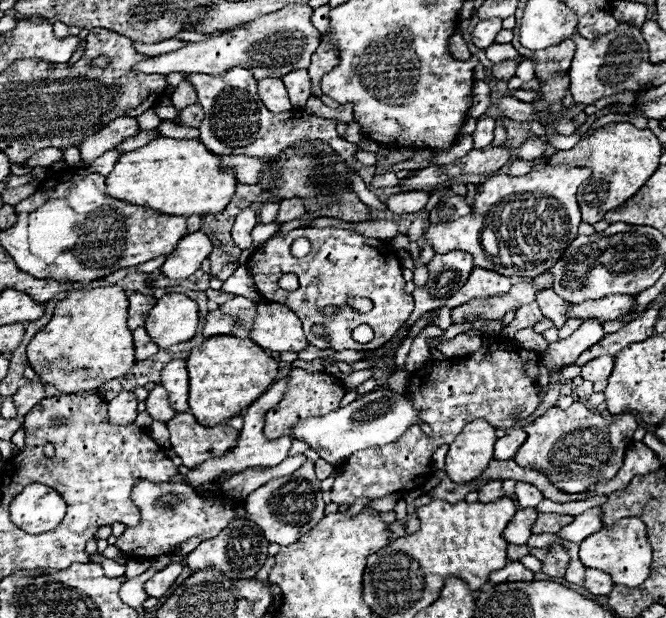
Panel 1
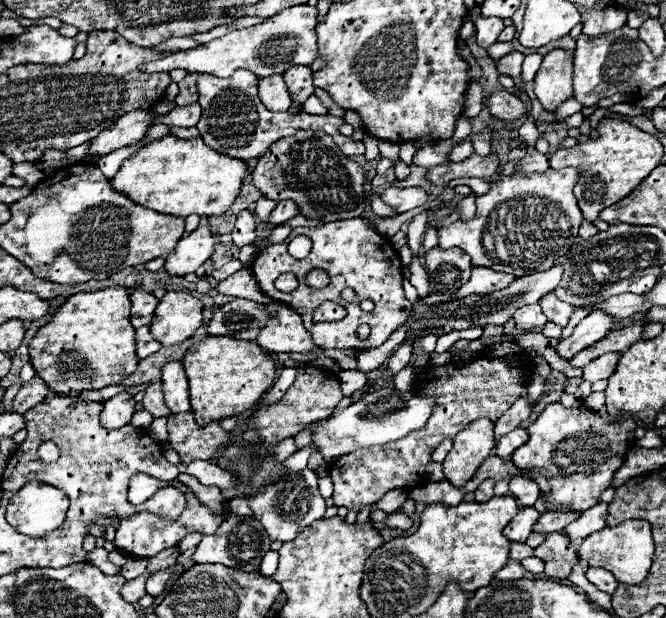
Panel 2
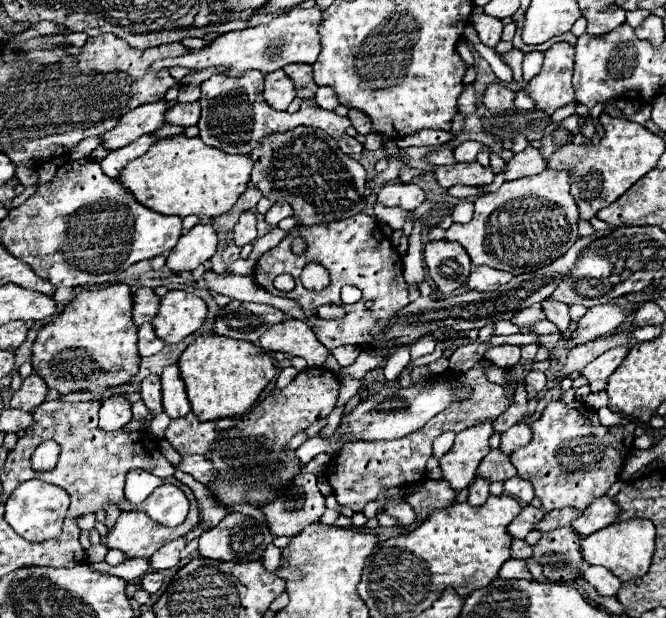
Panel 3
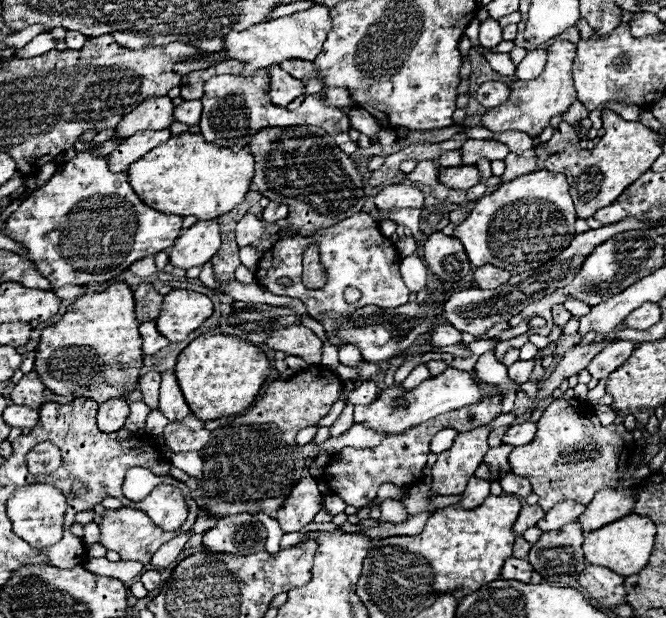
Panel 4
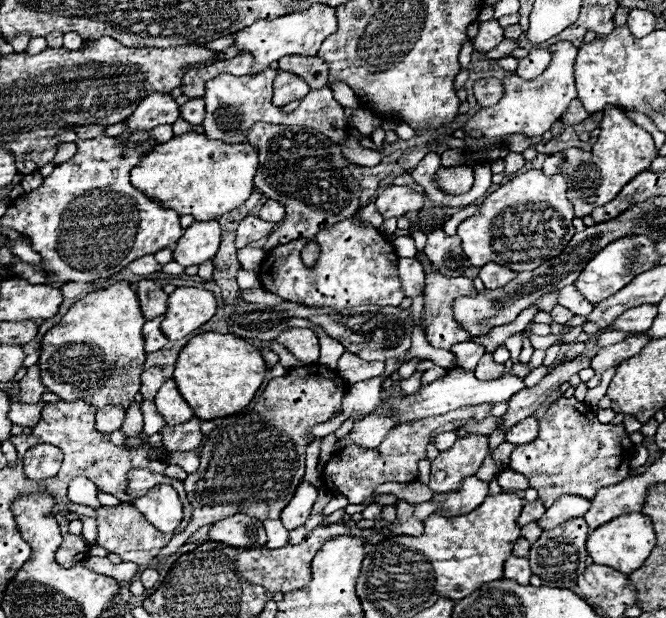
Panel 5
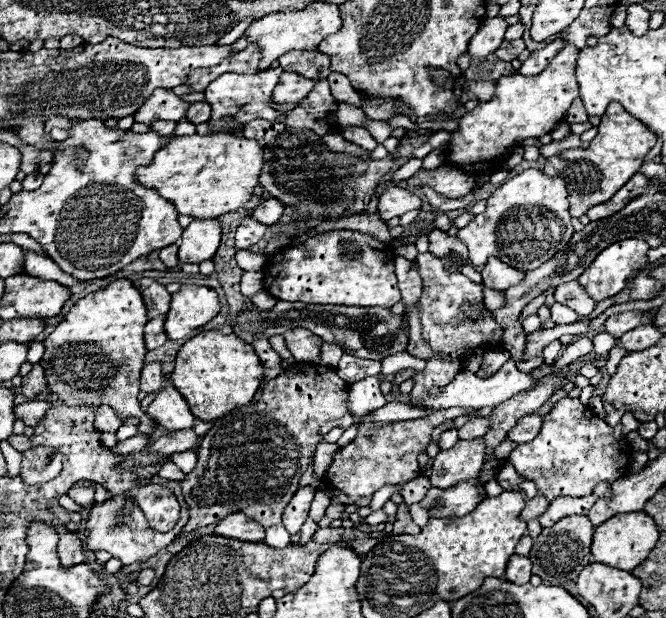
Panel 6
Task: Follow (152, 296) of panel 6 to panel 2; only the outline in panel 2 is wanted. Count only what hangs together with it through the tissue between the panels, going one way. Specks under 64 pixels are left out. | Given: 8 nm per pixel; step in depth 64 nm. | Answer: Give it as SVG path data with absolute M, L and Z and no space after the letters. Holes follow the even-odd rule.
M134 290L130 294L130 300L132 300L132 314L130 314L132 326L140 328L140 326L150 324L160 300L152 292L146 292L146 290Z

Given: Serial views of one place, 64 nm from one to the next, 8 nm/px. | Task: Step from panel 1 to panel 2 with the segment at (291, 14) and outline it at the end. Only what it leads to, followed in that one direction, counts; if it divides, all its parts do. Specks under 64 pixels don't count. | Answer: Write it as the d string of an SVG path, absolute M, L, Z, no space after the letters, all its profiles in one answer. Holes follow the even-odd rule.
M308 4L290 6L282 10L280 14L268 18L262 24L234 30L224 34L222 38L210 40L208 44L200 44L192 50L182 50L176 54L170 54L166 58L160 58L156 62L144 64L144 72L170 72L174 68L182 68L188 72L206 72L220 78L232 76L234 70L244 68L256 72L256 76L272 76L276 72L284 74L290 66L310 66L318 56L318 44L316 44L316 18L318 10Z

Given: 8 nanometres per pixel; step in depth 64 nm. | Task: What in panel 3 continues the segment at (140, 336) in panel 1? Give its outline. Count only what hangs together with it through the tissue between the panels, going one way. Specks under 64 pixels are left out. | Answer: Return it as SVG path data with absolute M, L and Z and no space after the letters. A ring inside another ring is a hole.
M144 322L144 324L138 328L138 350L140 350L140 356L154 356L154 354L158 354L164 346L166 346L166 342L160 340L160 338L154 334L154 328L152 328L150 322Z

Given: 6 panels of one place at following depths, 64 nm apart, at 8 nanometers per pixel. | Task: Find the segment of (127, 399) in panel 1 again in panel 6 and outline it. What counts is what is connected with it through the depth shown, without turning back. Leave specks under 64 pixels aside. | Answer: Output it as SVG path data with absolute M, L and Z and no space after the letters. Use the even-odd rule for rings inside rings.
M100 406L96 410L94 428L100 432L116 432L122 426L122 420L116 416L116 412L110 406Z

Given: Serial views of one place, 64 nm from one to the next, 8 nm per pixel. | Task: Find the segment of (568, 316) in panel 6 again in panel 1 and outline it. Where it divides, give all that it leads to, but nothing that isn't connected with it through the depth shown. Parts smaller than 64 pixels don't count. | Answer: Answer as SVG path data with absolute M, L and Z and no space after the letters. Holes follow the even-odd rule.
M546 288L544 292L536 294L536 302L546 318L554 322L556 328L562 328L568 320L568 302L562 300L552 288Z

